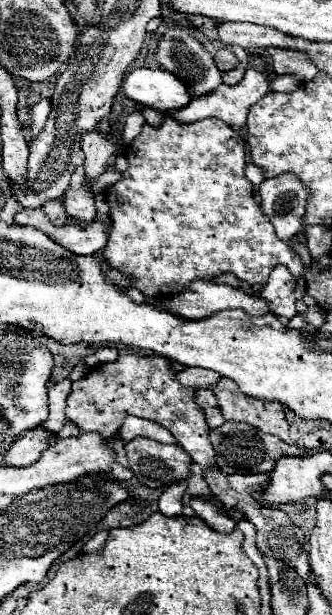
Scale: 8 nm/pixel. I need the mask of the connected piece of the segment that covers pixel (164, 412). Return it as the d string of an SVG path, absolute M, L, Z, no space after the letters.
M119 355L117 361L99 365L73 383L67 397L67 417L75 421L81 431L95 431L99 435L113 437L127 415L163 425L175 435L179 445L201 469L217 469L215 451L209 441L209 425L203 409L195 403L195 389L189 389L177 381L169 359L161 355Z

